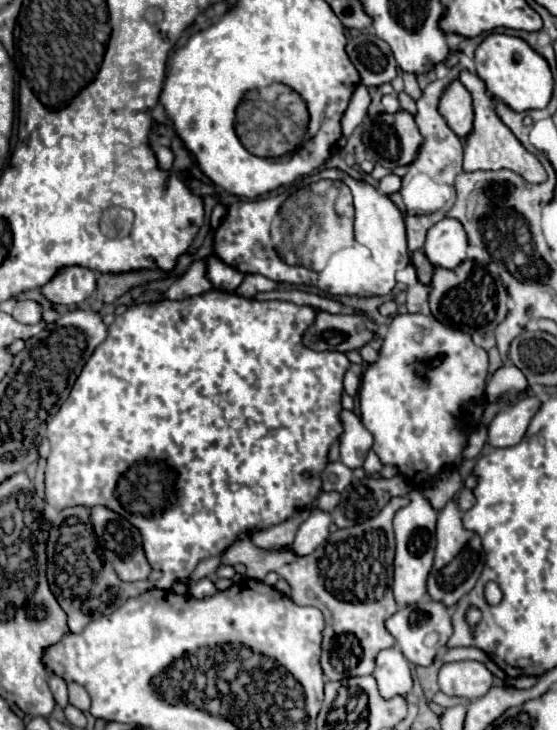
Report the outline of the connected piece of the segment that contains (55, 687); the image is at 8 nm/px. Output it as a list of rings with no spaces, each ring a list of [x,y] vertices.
[[[51,674],[51,676],[49,676],[49,688],[51,688],[53,696],[55,696],[55,702],[57,702],[61,708],[65,708],[65,706],[67,706],[67,682],[65,682],[63,678]]]

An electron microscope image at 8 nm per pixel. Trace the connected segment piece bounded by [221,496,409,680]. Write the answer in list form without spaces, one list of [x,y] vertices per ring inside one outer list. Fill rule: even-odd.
[[[403,496],[389,500],[389,504],[375,518],[345,530],[335,530],[309,556],[297,558],[291,550],[259,550],[249,538],[243,538],[227,548],[221,564],[235,566],[241,562],[247,566],[247,576],[253,580],[263,580],[267,572],[277,572],[291,586],[291,598],[295,604],[311,604],[319,608],[325,616],[321,656],[321,668],[325,676],[329,680],[367,676],[375,668],[377,654],[395,644],[393,636],[385,630],[385,620],[393,616],[393,612],[397,612],[397,604],[391,592],[395,556],[391,526],[395,512],[407,502],[409,500]],[[327,588],[347,588],[347,592],[353,596],[353,602],[343,602],[335,598]]]

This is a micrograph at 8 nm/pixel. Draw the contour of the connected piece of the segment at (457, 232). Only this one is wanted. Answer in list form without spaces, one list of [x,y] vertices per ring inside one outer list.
[[[453,218],[437,222],[427,234],[423,252],[433,266],[457,268],[457,264],[467,258],[467,234],[463,224]]]

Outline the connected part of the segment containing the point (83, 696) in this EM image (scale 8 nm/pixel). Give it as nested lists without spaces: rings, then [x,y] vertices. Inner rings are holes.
[[[71,682],[71,684],[69,684],[69,702],[71,702],[75,708],[83,710],[83,712],[87,712],[87,710],[89,710],[89,704],[91,704],[87,690],[85,690],[83,686],[79,686],[77,682]]]

